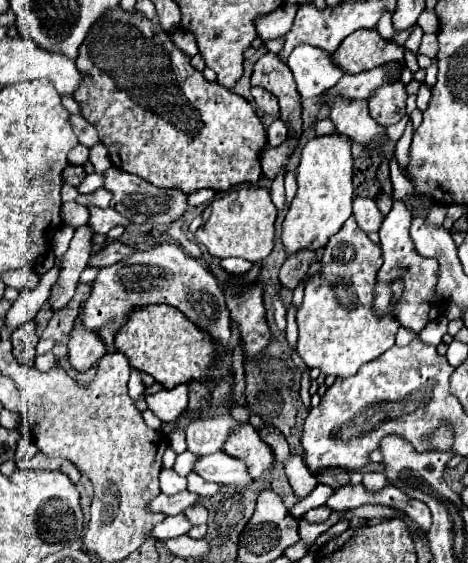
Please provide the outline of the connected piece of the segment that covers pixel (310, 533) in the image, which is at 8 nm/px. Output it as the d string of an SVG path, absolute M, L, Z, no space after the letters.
M333 511L330 518L323 523L308 523L304 519L298 521L298 533L300 533L300 539L306 543L306 545L312 545L316 541L318 535L322 535L326 529L330 529L332 525L346 516L349 511Z

